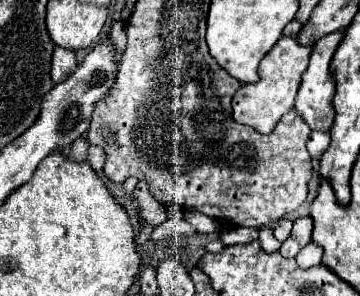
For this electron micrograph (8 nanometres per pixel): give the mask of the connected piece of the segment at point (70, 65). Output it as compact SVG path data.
M55 47L55 51L53 51L53 67L51 67L51 79L53 79L53 83L65 81L75 69L77 69L75 51Z

